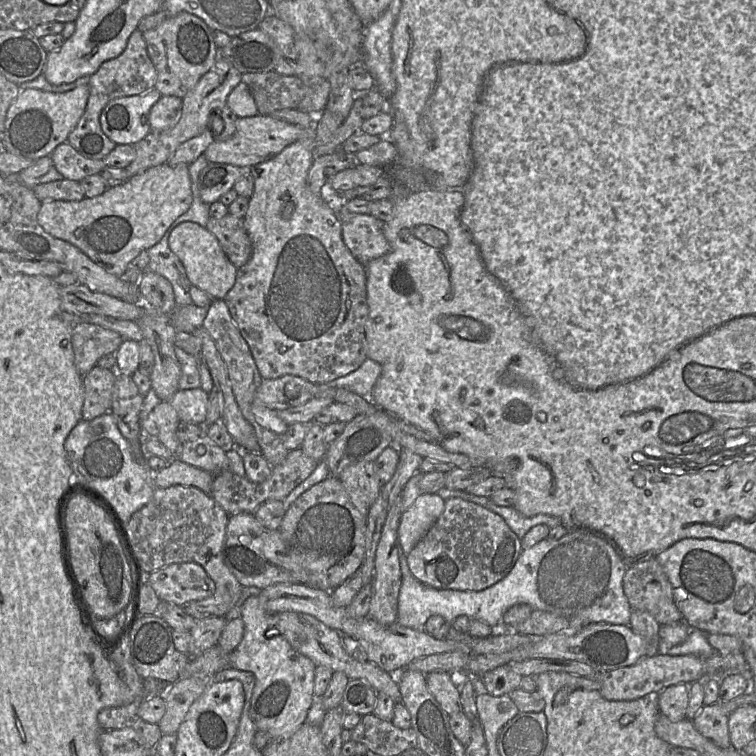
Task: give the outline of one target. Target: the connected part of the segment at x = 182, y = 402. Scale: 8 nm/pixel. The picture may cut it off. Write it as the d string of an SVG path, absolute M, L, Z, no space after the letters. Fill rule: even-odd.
M201 388L178 390L169 403L176 410L180 421L204 425L207 415L208 393Z

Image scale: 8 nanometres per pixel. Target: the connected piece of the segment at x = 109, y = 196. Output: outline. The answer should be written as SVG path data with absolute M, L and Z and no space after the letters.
M168 163L151 167L128 178L122 184L108 187L101 195L80 201L50 200L41 203L37 220L51 236L67 241L77 247L105 271L121 277L130 262L141 251L158 243L167 229L192 203L191 179L188 164L170 166Z

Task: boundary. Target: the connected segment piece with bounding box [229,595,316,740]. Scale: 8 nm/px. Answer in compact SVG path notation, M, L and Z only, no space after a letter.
M258 595L250 596L239 609L244 622L241 643L229 653L230 667L252 672L255 686L249 714L257 730L265 732L271 740L293 735L305 722L314 697L316 665L296 651L280 634L266 638L266 631L275 627L274 614L267 612Z

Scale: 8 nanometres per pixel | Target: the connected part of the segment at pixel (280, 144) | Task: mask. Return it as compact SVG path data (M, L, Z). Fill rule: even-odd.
M257 114L252 117L238 118L234 135L224 141L214 140L203 155L209 163L230 164L250 169L280 153L285 147L303 137L303 129L268 115Z

